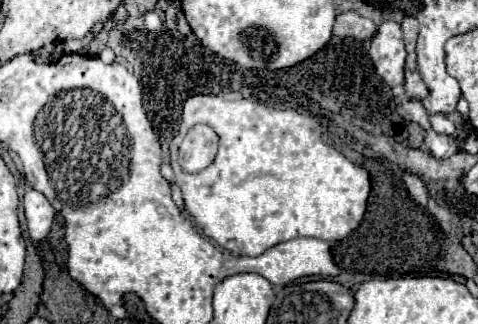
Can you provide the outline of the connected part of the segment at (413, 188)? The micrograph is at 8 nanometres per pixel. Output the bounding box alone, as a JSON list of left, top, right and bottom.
[402,172,428,206]

